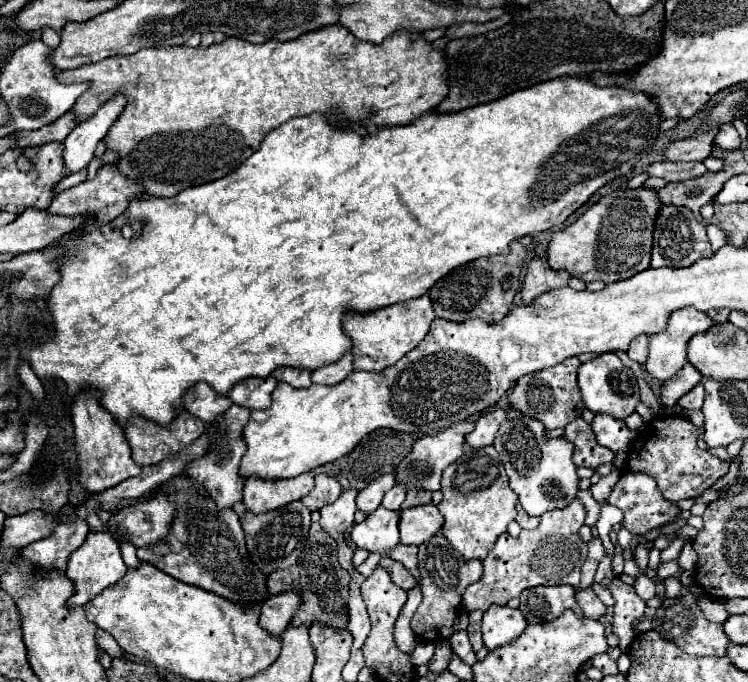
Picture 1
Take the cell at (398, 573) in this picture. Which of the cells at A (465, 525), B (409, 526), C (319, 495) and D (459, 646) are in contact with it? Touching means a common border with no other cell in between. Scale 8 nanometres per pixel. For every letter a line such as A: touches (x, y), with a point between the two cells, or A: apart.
A: apart
B: apart
C: apart
D: apart

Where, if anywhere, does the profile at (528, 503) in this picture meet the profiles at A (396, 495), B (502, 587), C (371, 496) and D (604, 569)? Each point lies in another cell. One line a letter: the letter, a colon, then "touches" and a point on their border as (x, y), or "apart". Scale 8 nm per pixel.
A: apart
B: touches (558, 508)
C: apart
D: apart

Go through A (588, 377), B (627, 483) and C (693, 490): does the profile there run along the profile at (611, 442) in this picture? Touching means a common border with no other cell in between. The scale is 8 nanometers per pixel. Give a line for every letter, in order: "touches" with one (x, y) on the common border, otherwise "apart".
A: touches (610, 415)
B: apart
C: touches (634, 440)

